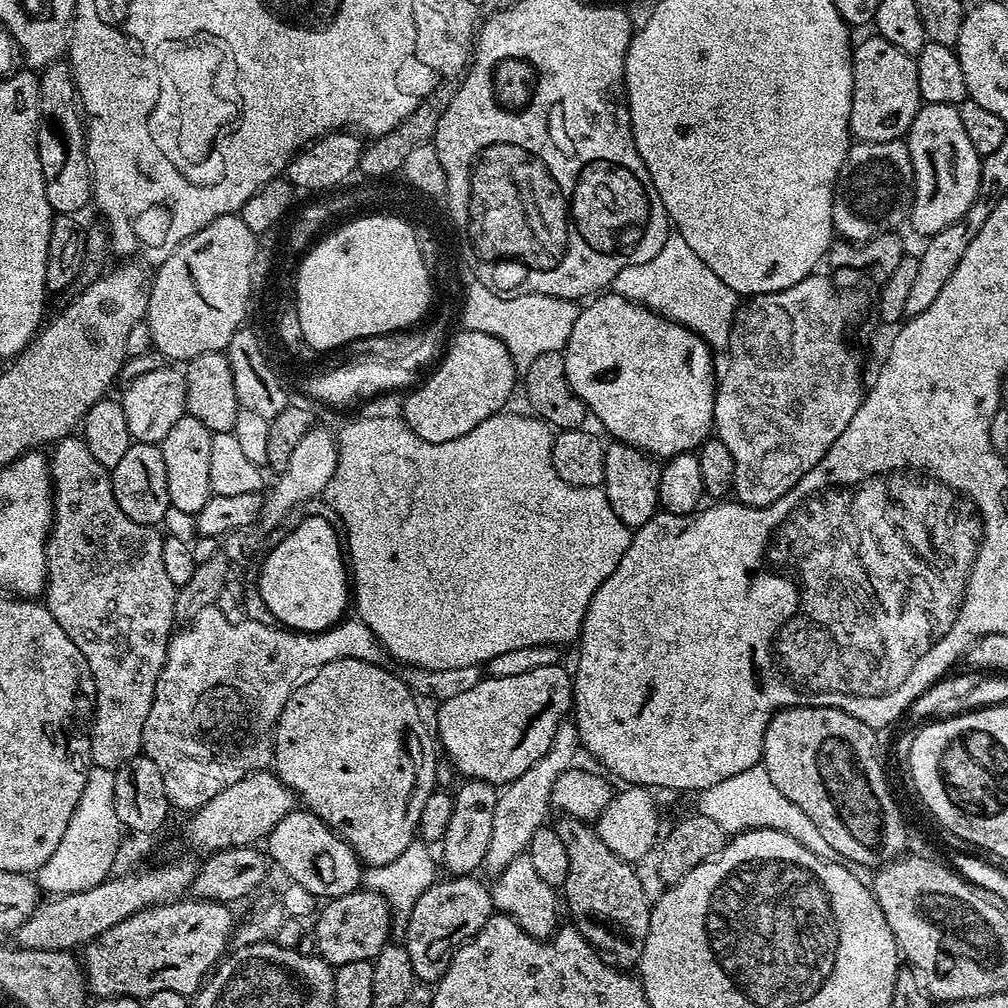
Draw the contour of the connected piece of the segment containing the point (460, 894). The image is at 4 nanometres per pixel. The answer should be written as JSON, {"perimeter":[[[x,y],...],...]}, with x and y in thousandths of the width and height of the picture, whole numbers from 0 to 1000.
{"perimeter":[[[471,868],[437,871],[426,879],[404,906],[405,933],[403,939],[412,971],[417,974],[438,972],[450,946],[490,908],[485,878],[472,873]]]}

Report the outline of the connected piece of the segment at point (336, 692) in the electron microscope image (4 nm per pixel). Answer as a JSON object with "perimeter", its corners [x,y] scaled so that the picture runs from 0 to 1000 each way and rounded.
{"perimeter":[[[339,653],[314,663],[303,674],[302,678],[294,682],[292,688],[288,688],[288,692],[278,709],[278,715],[274,717],[272,723],[273,769],[277,770],[279,776],[296,791],[297,797],[298,794],[302,797],[299,799],[305,805],[313,808],[324,821],[328,821],[333,828],[345,836],[353,850],[357,852],[358,858],[366,861],[383,859],[407,839],[414,828],[419,800],[422,799],[424,792],[434,781],[433,746],[435,750],[435,742],[431,737],[431,730],[426,719],[425,722],[421,719],[421,710],[417,707],[417,702],[413,697],[415,697],[414,691],[405,684],[404,679],[396,670],[392,671],[391,668],[384,667],[377,659],[359,657],[355,653]]]}

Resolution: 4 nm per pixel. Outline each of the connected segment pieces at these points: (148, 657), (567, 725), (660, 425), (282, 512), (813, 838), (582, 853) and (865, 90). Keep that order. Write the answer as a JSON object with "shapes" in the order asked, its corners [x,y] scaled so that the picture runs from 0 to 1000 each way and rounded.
{"shapes":[[[[72,431],[56,438],[50,448],[50,463],[53,491],[52,526],[48,530],[48,541],[46,542],[48,578],[42,588],[42,595],[50,605],[50,609],[54,609],[54,617],[58,617],[58,621],[62,621],[62,625],[65,625],[65,633],[69,633],[69,637],[73,637],[73,641],[77,641],[77,645],[81,647],[81,652],[85,653],[85,660],[88,661],[87,671],[89,676],[91,675],[92,681],[95,682],[95,711],[91,714],[91,726],[89,725],[87,736],[90,757],[97,761],[114,764],[120,762],[129,752],[140,749],[145,712],[149,708],[149,700],[153,696],[157,673],[161,669],[161,661],[165,657],[167,636],[173,630],[171,618],[176,618],[177,615],[175,609],[177,585],[173,581],[173,577],[169,577],[169,573],[165,569],[165,561],[161,559],[163,532],[160,529],[155,529],[154,523],[138,520],[125,514],[125,510],[121,510],[121,502],[117,502],[117,498],[113,494],[110,467],[103,464],[101,458],[97,458],[97,454],[93,454],[93,450],[89,450],[89,442],[85,442],[82,435]]],[[[561,712],[550,728],[550,736],[546,736],[546,744],[522,764],[514,772],[495,783],[490,800],[490,819],[486,822],[486,837],[482,839],[482,849],[478,858],[479,864],[484,864],[488,871],[506,859],[512,849],[519,849],[524,844],[526,831],[530,831],[530,823],[534,823],[543,813],[546,805],[548,781],[556,769],[568,761],[571,745],[576,745],[575,730],[571,726],[571,719],[566,713]]],[[[595,292],[586,300],[580,301],[572,309],[569,327],[565,327],[563,341],[558,348],[562,359],[562,375],[565,379],[567,386],[570,387],[571,394],[583,405],[589,417],[591,413],[592,419],[607,432],[606,436],[608,438],[629,442],[633,446],[642,448],[648,454],[662,454],[672,452],[678,448],[690,448],[694,441],[703,436],[704,430],[708,425],[706,412],[708,411],[708,395],[710,394],[712,373],[709,363],[706,362],[707,346],[688,326],[685,326],[681,322],[674,321],[668,317],[663,317],[655,313],[654,310],[649,310],[647,307],[639,305],[638,302],[632,302],[629,298],[623,298],[620,294]]],[[[312,423],[296,438],[292,450],[288,450],[288,458],[284,458],[284,466],[273,473],[274,481],[267,483],[264,488],[264,495],[260,500],[260,507],[256,513],[257,519],[270,524],[285,514],[286,508],[293,506],[297,500],[310,496],[313,492],[320,493],[325,487],[325,479],[333,465],[333,453],[335,451],[335,437],[323,426]]],[[[757,757],[744,760],[744,764],[729,766],[725,772],[707,776],[705,780],[697,783],[693,790],[693,809],[712,815],[712,819],[716,819],[716,823],[720,826],[733,827],[748,821],[772,823],[788,831],[788,835],[800,839],[800,843],[812,847],[817,853],[826,852],[827,846],[823,835],[815,831],[812,819],[804,815],[804,811],[796,805],[796,800],[784,796],[784,792],[780,792],[780,788],[776,788],[776,784],[772,784],[772,780],[764,776],[764,768]]],[[[561,808],[557,809],[556,812],[556,814],[551,814],[550,820],[552,826],[554,827],[554,831],[558,835],[558,839],[562,839],[562,851],[565,851],[565,863],[562,867],[562,875],[560,876],[558,882],[558,893],[561,898],[563,896],[563,901],[567,904],[566,916],[585,934],[585,936],[587,936],[588,940],[590,940],[591,943],[599,949],[599,953],[601,953],[602,956],[616,962],[630,961],[632,957],[634,957],[635,951],[637,950],[637,942],[639,941],[639,936],[641,935],[641,927],[645,923],[645,907],[647,906],[645,900],[645,889],[643,893],[642,887],[639,886],[639,877],[635,874],[634,867],[627,862],[630,860],[628,860],[624,854],[613,851],[613,847],[609,847],[609,845],[601,839],[601,835],[597,835],[597,831],[593,831],[590,820],[588,820],[584,814],[572,813],[570,811]]],[[[868,34],[862,36],[862,40],[854,44],[852,41],[845,53],[845,104],[841,130],[850,140],[883,141],[900,136],[909,111],[913,108],[915,100],[911,89],[911,69],[908,59],[891,50],[891,46],[883,46],[883,42]]]]}

